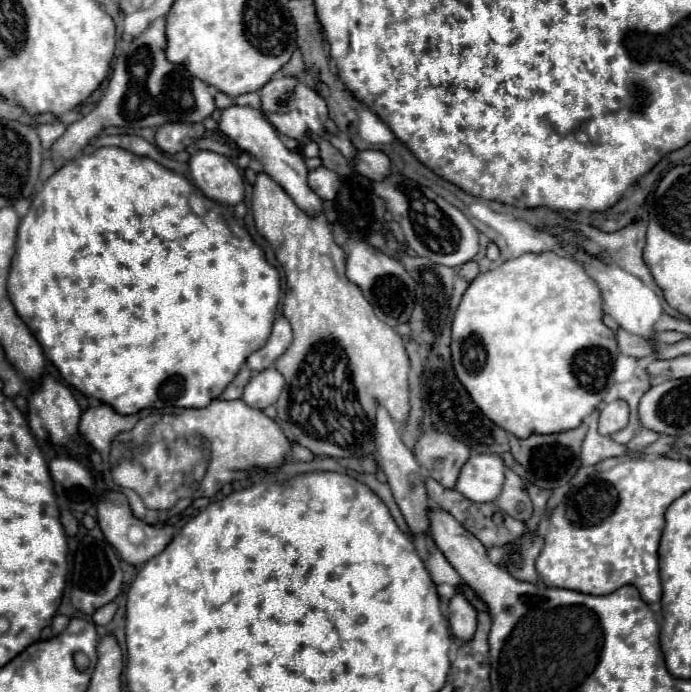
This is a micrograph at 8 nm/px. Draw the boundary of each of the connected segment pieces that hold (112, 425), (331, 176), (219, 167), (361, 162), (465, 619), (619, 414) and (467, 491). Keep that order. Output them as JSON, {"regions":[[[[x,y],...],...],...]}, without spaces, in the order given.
{"regions":[[[[101,404],[97,408],[89,408],[83,412],[79,432],[85,438],[85,442],[93,450],[97,450],[103,456],[103,460],[107,460],[113,438],[119,432],[131,430],[137,424],[137,420],[139,420],[139,414],[121,416],[113,408],[109,408],[107,404]]],[[[321,166],[321,168],[315,168],[315,170],[309,172],[309,186],[323,200],[335,200],[337,190],[341,186],[341,180],[339,180],[339,176],[335,172]]],[[[199,150],[191,156],[189,170],[195,186],[213,202],[221,206],[235,206],[243,202],[243,176],[229,158],[209,150]]],[[[381,150],[357,152],[355,166],[357,166],[359,174],[367,176],[373,182],[385,180],[385,176],[389,176],[389,172],[391,172],[391,162],[389,162],[387,154],[383,154]]],[[[457,592],[449,600],[449,628],[453,638],[471,640],[475,632],[475,616],[477,612],[473,610],[473,606],[467,602],[467,598],[461,592]]],[[[615,400],[609,402],[603,410],[601,410],[601,418],[599,418],[599,434],[603,436],[611,436],[619,430],[623,430],[629,422],[629,404],[625,404],[625,400]]],[[[497,454],[471,456],[461,468],[455,490],[471,502],[493,502],[503,486],[505,464]]]]}

